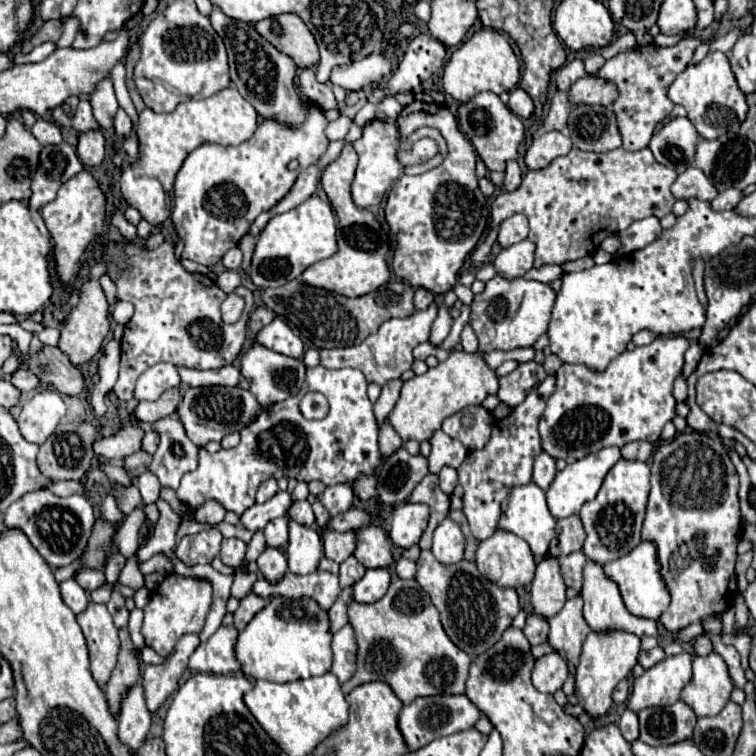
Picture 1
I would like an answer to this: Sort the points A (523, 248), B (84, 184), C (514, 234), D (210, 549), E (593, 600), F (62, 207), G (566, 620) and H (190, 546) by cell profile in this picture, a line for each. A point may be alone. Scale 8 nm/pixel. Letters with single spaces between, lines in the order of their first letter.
A
B F
C
D H
E
G

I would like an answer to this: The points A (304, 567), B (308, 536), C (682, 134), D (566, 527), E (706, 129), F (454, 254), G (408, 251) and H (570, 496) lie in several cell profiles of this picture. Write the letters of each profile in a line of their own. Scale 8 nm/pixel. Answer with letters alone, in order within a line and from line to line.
A B
C
D
E
F G
H

